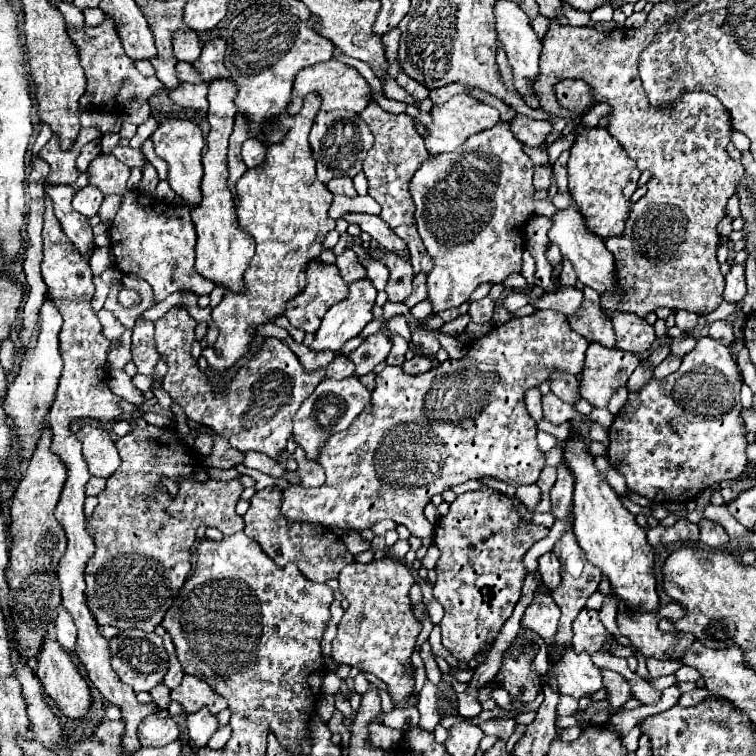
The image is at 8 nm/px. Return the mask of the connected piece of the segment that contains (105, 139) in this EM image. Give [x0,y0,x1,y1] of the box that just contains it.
[101,133,120,154]

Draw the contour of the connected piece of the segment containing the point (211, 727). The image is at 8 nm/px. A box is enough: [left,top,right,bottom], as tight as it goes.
[187,713,219,747]

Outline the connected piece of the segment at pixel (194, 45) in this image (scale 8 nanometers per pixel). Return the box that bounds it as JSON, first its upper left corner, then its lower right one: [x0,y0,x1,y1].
[171,31,201,63]

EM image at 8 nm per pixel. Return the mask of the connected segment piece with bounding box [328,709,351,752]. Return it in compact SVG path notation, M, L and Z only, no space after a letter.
M335 710L332 718L328 722L328 727L330 731L334 733L338 733L341 735L341 748L344 752L348 752L349 750L349 739L350 739L350 732L347 730L345 725L342 723L344 719L343 714L339 710Z

